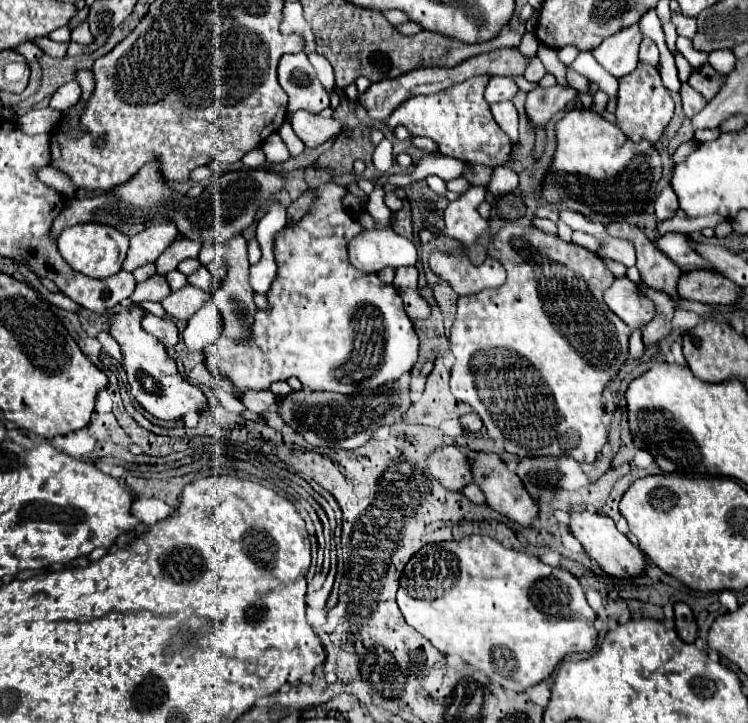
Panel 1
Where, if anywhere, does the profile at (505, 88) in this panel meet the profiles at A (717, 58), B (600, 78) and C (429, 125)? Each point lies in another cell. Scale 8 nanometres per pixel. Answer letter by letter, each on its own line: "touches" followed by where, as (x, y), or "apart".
A: apart
B: apart
C: touches (483, 92)

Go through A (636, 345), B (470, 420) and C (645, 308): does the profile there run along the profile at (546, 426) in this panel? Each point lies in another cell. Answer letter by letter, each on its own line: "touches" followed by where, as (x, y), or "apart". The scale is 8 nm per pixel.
A: touches (628, 343)
B: touches (479, 418)
C: touches (612, 310)

